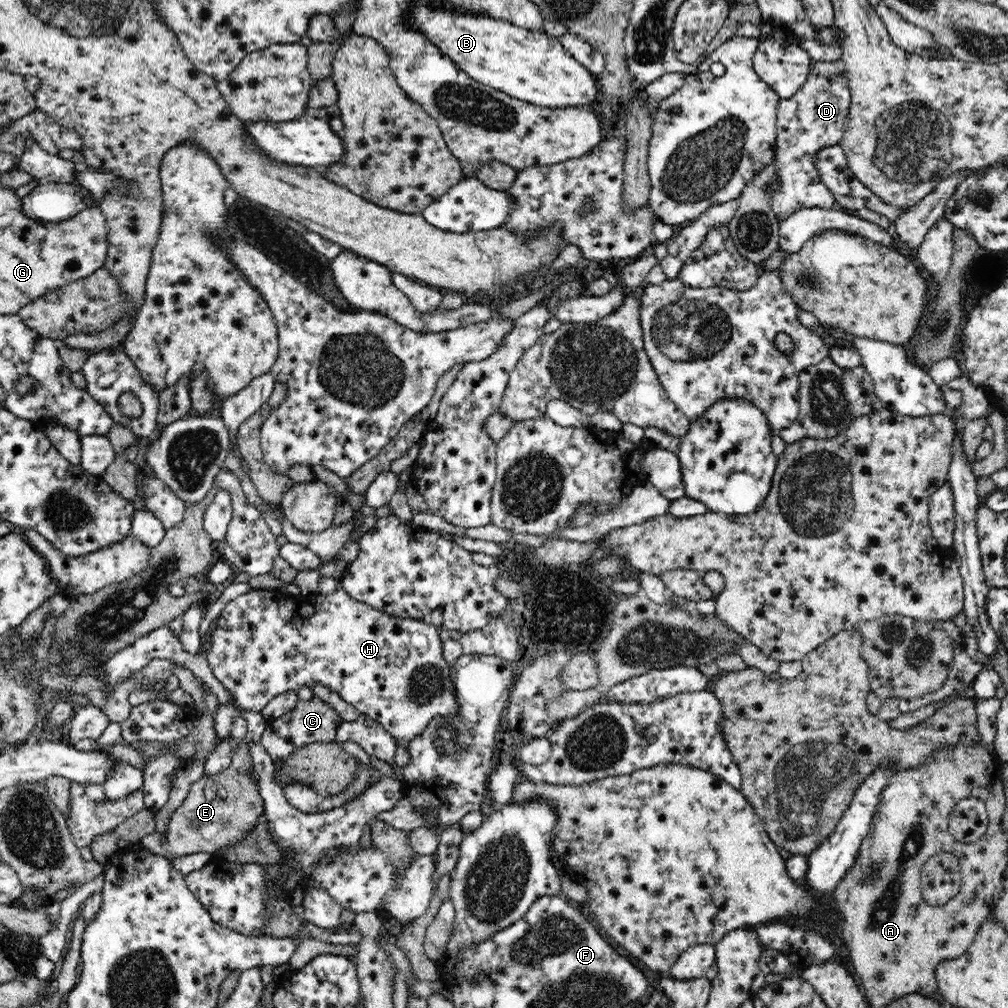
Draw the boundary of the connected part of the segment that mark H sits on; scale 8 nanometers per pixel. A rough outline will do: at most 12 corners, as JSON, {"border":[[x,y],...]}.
{"border":[[251,589],[206,660],[239,712],[323,684],[406,750],[458,716],[439,629]]}

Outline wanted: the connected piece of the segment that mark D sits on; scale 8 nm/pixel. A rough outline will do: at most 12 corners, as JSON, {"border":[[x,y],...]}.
{"border":[[813,73],[779,101],[778,220],[834,208],[814,157],[842,144],[846,74]]}

